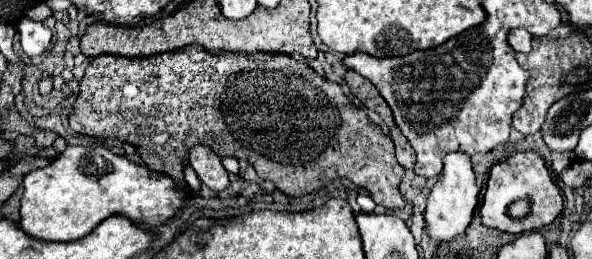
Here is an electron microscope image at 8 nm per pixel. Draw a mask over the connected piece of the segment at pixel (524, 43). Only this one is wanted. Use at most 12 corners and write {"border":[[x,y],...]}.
{"border":[[513,29],[508,43],[514,51],[528,53],[532,35],[526,29]]}

